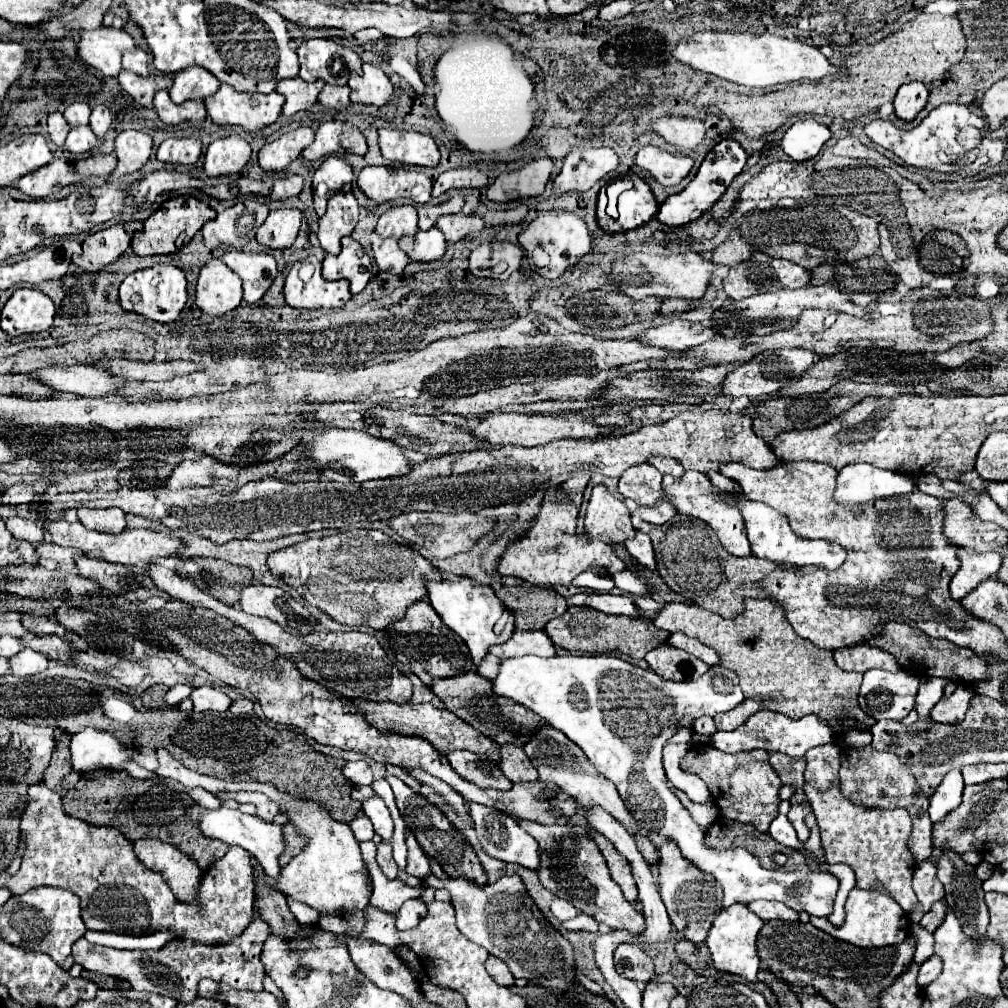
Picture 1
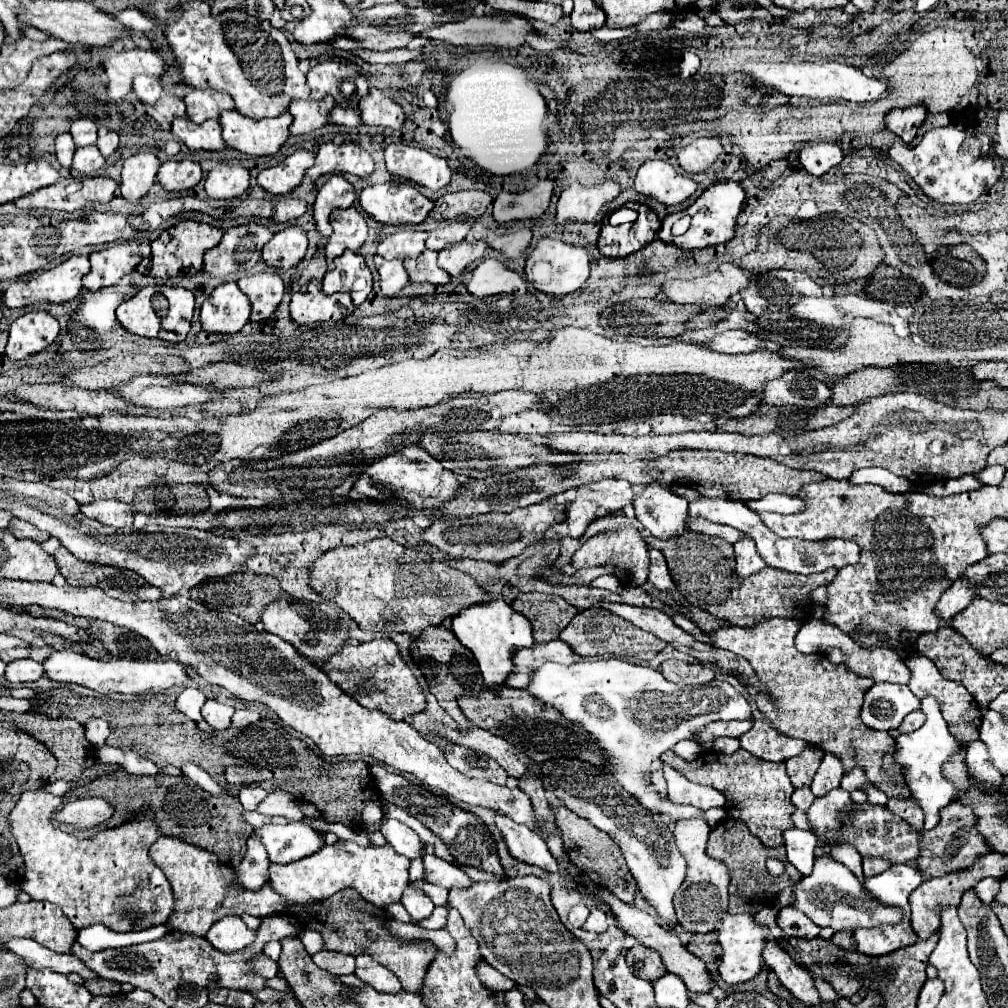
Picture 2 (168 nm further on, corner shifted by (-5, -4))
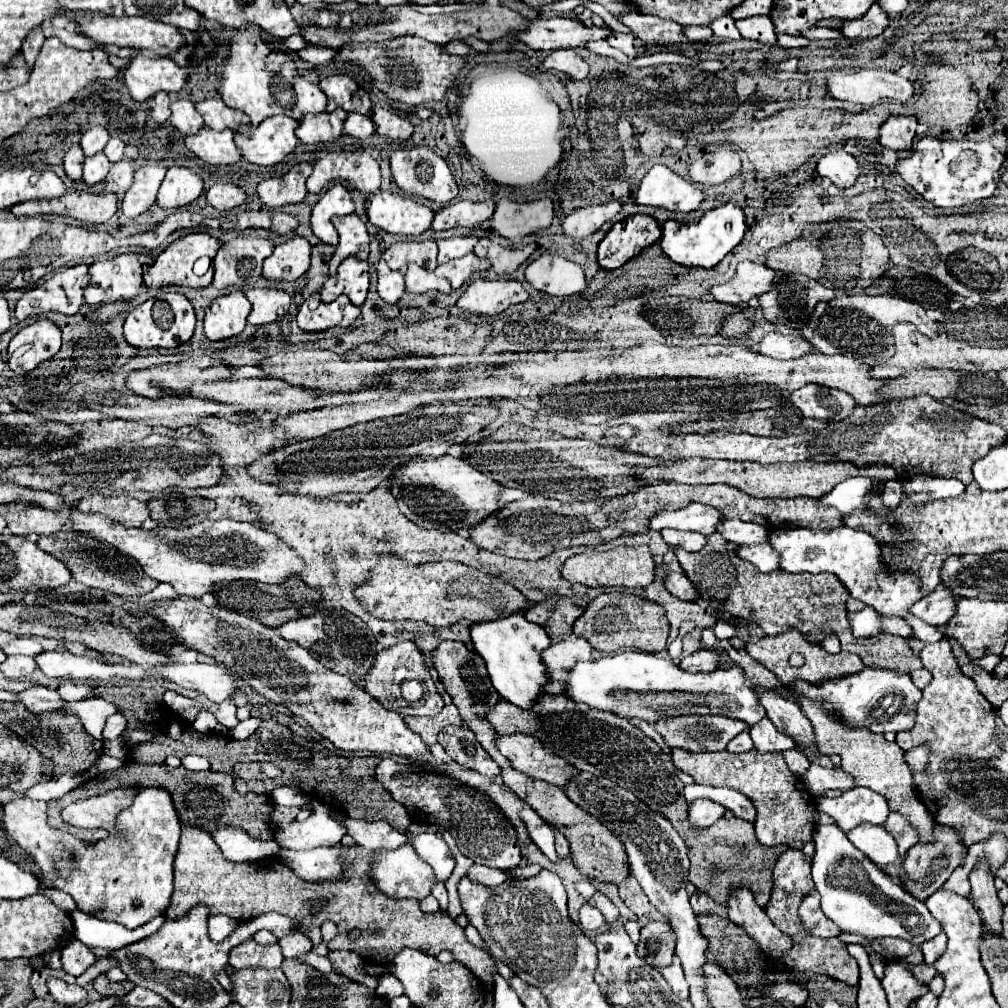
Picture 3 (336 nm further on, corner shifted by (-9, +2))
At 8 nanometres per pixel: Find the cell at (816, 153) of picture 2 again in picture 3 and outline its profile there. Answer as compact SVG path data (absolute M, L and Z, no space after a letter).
M832 146L828 150L828 154L824 154L818 160L816 172L824 178L830 178L836 186L840 188L848 188L854 184L858 170L856 170L856 160L852 158L852 154L848 154L842 146Z

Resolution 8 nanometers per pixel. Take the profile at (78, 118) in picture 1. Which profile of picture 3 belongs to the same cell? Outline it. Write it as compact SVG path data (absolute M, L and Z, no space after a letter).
M92 126L92 128L88 128L88 130L82 132L80 146L82 146L82 150L84 150L86 156L92 156L92 154L104 150L108 138L110 138L110 134L106 132L106 128L102 128L102 126Z

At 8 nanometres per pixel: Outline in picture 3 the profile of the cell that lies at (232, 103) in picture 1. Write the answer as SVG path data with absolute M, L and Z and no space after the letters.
M272 116L260 122L260 126L240 126L240 130L234 134L234 142L248 162L260 166L274 166L296 148L296 128L298 120L294 118Z

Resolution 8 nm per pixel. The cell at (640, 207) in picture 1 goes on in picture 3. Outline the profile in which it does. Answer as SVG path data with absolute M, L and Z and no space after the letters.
M634 214L624 224L614 224L598 246L598 264L604 270L620 268L632 256L640 254L642 248L658 242L662 226L654 216Z

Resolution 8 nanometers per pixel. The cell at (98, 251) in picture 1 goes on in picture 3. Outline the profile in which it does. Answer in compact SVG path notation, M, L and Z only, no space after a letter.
M126 252L90 266L90 282L84 288L84 302L98 306L110 300L132 300L142 284L140 254Z

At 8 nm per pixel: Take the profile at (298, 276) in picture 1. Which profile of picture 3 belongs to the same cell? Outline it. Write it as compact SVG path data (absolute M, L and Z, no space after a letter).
M312 294L298 310L296 322L306 332L328 330L334 326L350 326L360 316L360 308L352 306L344 294L334 302L322 302L320 294Z

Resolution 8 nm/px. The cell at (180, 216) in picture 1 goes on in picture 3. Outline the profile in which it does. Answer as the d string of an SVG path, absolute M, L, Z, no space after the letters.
M192 232L192 234L186 234L178 240L174 240L166 250L162 250L158 254L158 258L154 260L154 264L150 266L144 266L144 284L146 286L152 286L152 288L158 288L158 286L168 286L168 284L180 284L180 286L194 286L194 288L200 288L200 286L208 286L212 282L212 270L208 270L204 276L196 276L192 272L192 266L194 262L200 258L200 256L210 256L214 258L216 250L222 246L222 242L206 232Z

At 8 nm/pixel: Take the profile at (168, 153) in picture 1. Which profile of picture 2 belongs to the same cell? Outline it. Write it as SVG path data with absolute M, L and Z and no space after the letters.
M168 160L160 166L156 182L162 184L166 192L192 190L202 180L200 164L192 160Z

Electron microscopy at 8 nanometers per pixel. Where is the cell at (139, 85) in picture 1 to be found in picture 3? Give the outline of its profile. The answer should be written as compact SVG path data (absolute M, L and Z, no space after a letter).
M176 100L170 104L170 110L172 110L172 116L168 122L174 128L178 128L184 136L196 134L196 130L204 126L202 116L194 110L194 104L190 100Z

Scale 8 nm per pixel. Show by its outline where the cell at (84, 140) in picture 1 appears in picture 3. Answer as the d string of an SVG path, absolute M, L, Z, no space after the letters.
M104 152L94 154L92 158L86 158L84 160L84 180L86 180L86 184L102 182L108 174L108 168L110 168L110 160L106 158Z

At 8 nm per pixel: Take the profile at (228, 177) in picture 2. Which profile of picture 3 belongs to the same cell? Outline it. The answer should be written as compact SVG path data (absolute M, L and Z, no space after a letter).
M216 182L206 192L208 204L212 204L216 210L230 210L240 206L246 200L246 190L232 184L232 182Z

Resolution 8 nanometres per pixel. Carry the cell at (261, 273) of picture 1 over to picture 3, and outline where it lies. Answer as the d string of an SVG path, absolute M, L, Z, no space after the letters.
M248 288L246 296L252 302L252 312L248 316L248 322L254 326L262 326L278 320L290 308L290 294L286 290Z

